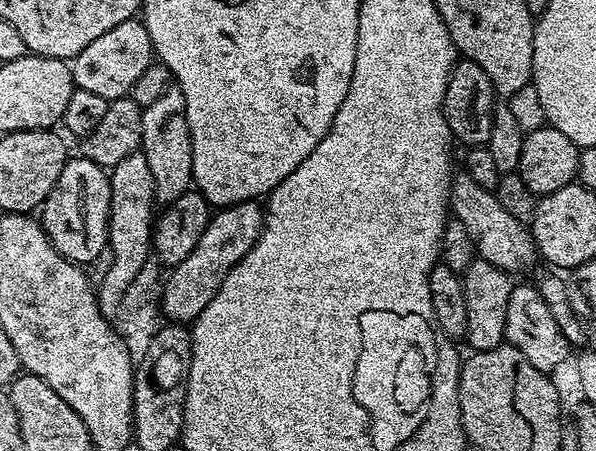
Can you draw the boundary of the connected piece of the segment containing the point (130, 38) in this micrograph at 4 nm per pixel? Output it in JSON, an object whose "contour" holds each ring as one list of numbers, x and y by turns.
{"contour":[[134,17,117,24,117,28,109,28,109,32,97,36,93,44,81,48,77,56,69,59,69,65,71,79,75,82,77,90,93,92,97,96,105,96,112,100,128,97,133,84,137,84,137,79,141,77,141,72,145,72,145,68,149,68,152,61,153,51,149,32,145,24,138,17]]}

